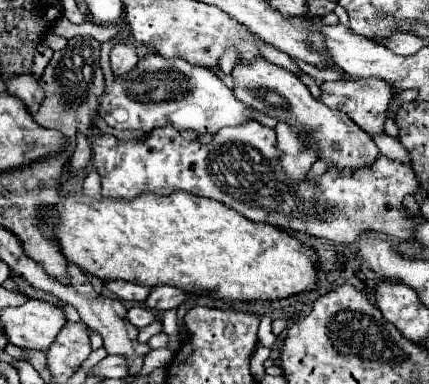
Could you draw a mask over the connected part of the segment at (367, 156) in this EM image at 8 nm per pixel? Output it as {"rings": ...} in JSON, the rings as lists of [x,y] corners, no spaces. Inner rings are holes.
{"rings":[[[255,57],[251,63],[239,61],[233,71],[233,93],[239,101],[247,103],[249,107],[255,107],[257,111],[263,111],[271,117],[277,115],[279,121],[287,121],[289,125],[311,129],[315,147],[319,149],[319,159],[325,159],[329,167],[345,169],[345,167],[369,167],[377,155],[379,149],[373,143],[373,139],[361,131],[343,111],[333,111],[321,101],[317,101],[309,89],[301,83],[299,77],[289,73],[287,69],[269,63],[265,57]]]}

